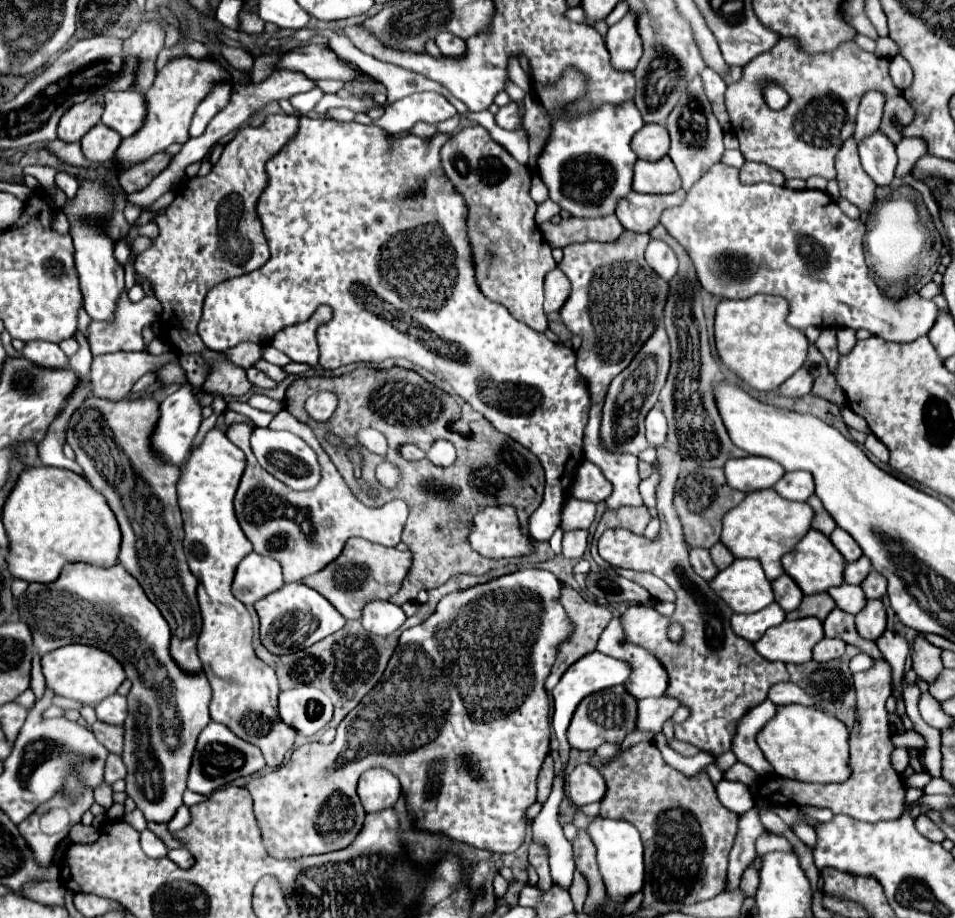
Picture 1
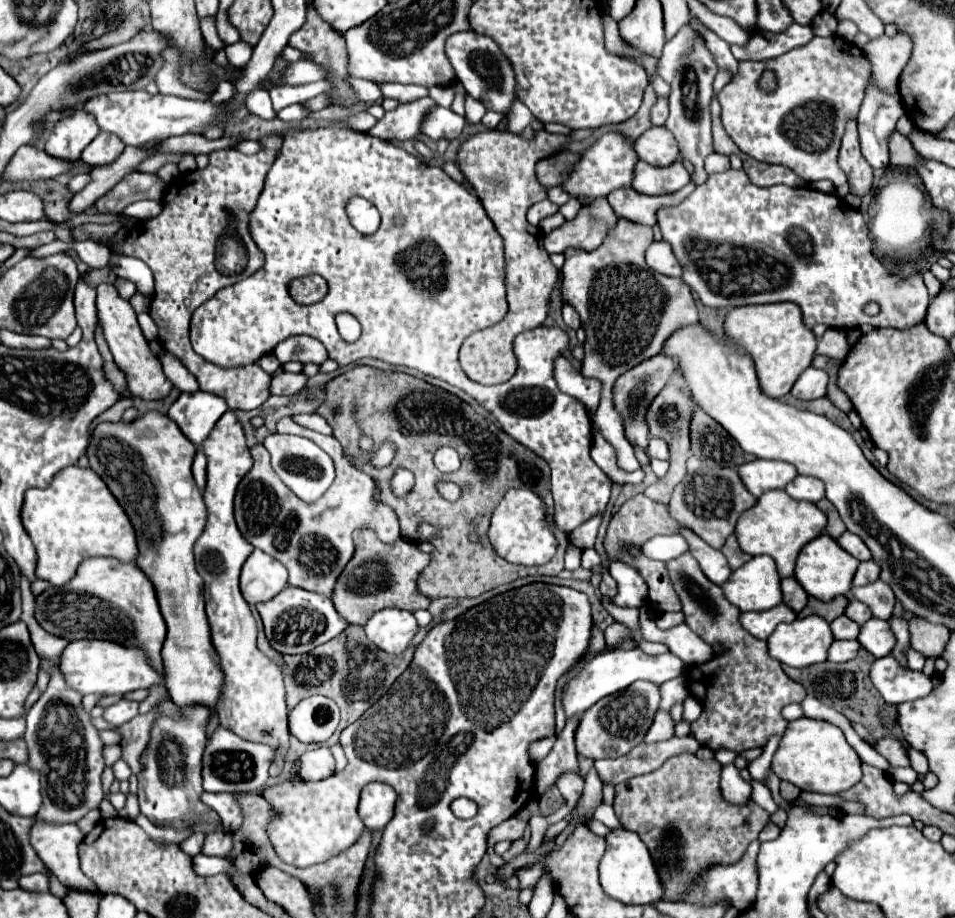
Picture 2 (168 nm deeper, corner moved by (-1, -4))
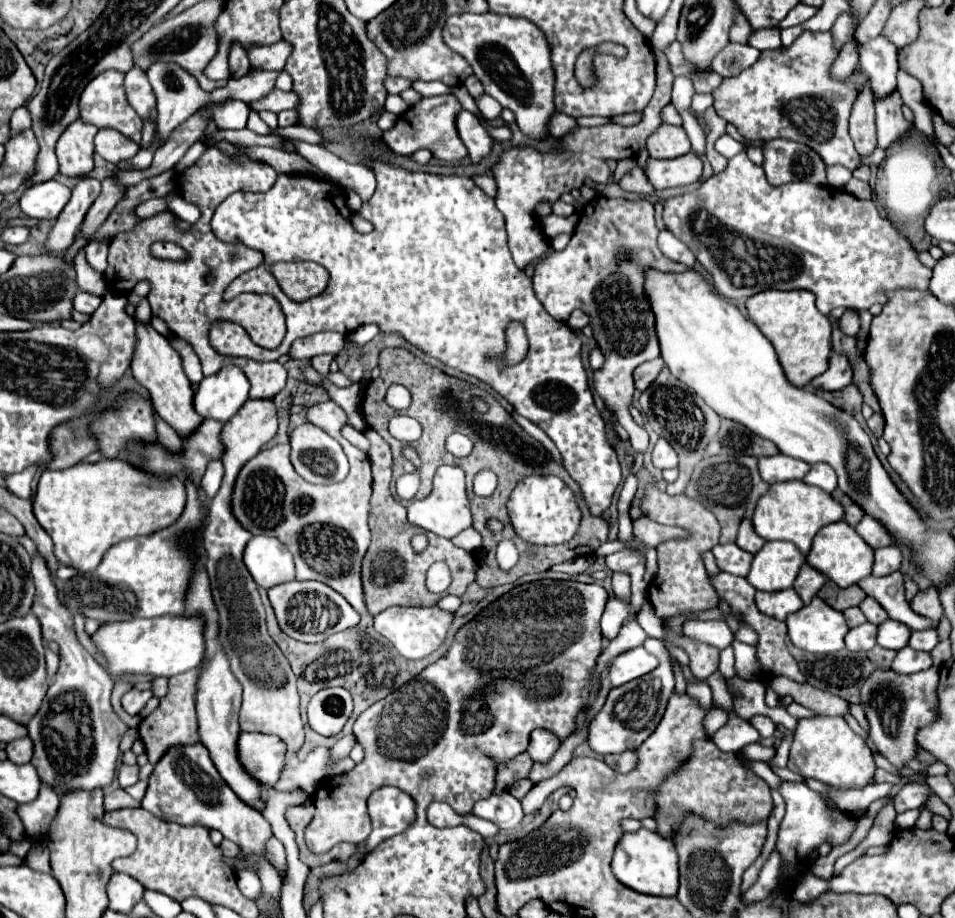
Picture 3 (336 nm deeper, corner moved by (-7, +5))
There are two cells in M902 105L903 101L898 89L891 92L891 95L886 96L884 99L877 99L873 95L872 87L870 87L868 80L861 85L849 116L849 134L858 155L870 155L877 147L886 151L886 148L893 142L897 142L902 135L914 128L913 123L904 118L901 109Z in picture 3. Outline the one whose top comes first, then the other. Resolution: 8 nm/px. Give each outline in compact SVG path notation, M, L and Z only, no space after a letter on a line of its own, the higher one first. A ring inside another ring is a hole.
M866 80L849 116L849 134L858 155L870 155L877 148L877 128L875 124L875 95Z
M898 89L884 99L875 99L877 147L884 151L914 128L913 123L904 118L902 105L903 101Z

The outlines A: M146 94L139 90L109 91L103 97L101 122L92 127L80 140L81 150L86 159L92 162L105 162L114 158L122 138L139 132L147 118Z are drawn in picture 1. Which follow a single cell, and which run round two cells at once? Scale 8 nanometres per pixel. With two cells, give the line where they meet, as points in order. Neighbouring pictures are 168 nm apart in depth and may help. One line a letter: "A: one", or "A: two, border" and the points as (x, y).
A: two, border (101, 123), (109, 126), (122, 137)

